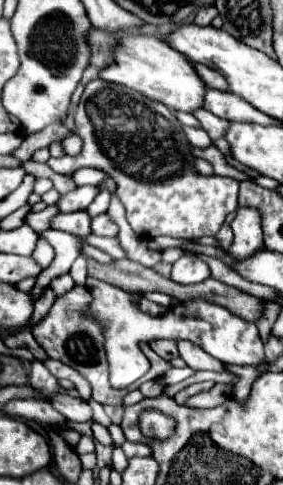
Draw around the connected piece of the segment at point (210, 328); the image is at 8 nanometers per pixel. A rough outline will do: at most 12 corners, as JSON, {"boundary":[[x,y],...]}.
{"boundary":[[96,278],[110,384],[149,370],[142,340],[190,340],[222,364],[264,360],[256,324],[190,298],[160,316]]}

